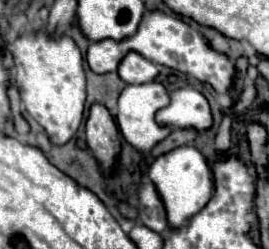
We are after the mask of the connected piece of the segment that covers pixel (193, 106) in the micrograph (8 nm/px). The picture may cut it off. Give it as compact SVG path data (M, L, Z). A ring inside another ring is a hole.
M178 87L170 93L170 103L156 113L162 127L194 129L198 133L212 127L212 111L208 99L194 87Z

